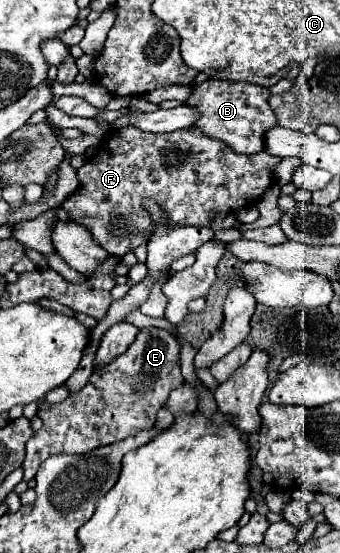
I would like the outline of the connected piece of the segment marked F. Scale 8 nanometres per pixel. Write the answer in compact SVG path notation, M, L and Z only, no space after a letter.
M134 125L128 127L110 127L102 137L94 157L90 157L82 169L76 171L80 187L74 191L74 197L68 197L62 207L68 211L70 219L82 227L86 227L94 241L104 247L110 255L124 257L128 251L134 251L138 245L148 245L154 235L154 219L148 209L142 205L144 199L154 199L162 211L168 225L182 227L210 227L218 213L234 213L240 207L256 203L264 191L274 183L274 169L280 163L278 157L268 153L242 155L232 151L224 141L212 139L204 135L198 127L178 129L172 133L146 133Z

